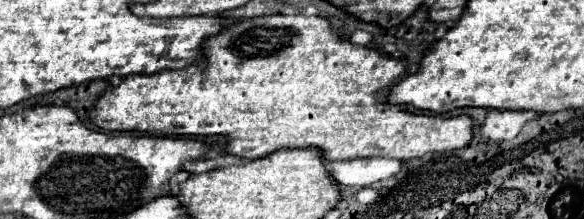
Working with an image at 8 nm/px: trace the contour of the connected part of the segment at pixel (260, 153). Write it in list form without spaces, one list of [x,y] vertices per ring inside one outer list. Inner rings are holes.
[[[260,16],[260,18],[248,18],[242,20],[242,24],[236,24],[234,28],[226,28],[222,36],[216,36],[214,40],[206,40],[206,56],[210,56],[210,68],[196,68],[186,66],[182,70],[162,70],[156,74],[138,74],[138,76],[126,76],[120,86],[110,88],[100,96],[96,102],[96,108],[92,110],[92,122],[104,130],[134,130],[140,134],[156,134],[156,136],[214,136],[222,134],[228,138],[228,154],[242,156],[242,158],[264,158],[270,152],[278,152],[282,148],[310,148],[316,146],[326,154],[326,160],[356,160],[356,158],[400,158],[400,160],[412,160],[422,158],[424,154],[444,154],[452,150],[460,150],[472,142],[474,136],[474,118],[460,114],[460,116],[444,116],[444,114],[414,114],[408,110],[400,110],[400,106],[388,102],[388,92],[394,84],[398,84],[402,78],[408,76],[408,62],[404,58],[392,58],[376,48],[370,46],[358,46],[352,44],[348,38],[344,38],[328,18],[324,16]]]

